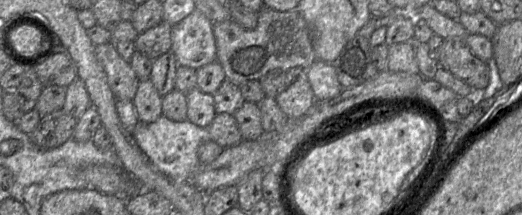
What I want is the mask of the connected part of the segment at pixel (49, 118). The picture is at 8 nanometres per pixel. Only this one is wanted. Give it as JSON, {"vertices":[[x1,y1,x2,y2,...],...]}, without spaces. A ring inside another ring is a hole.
{"vertices":[[60,109,42,116,37,127,27,135,30,141,40,149,56,148,73,138,77,120]]}

